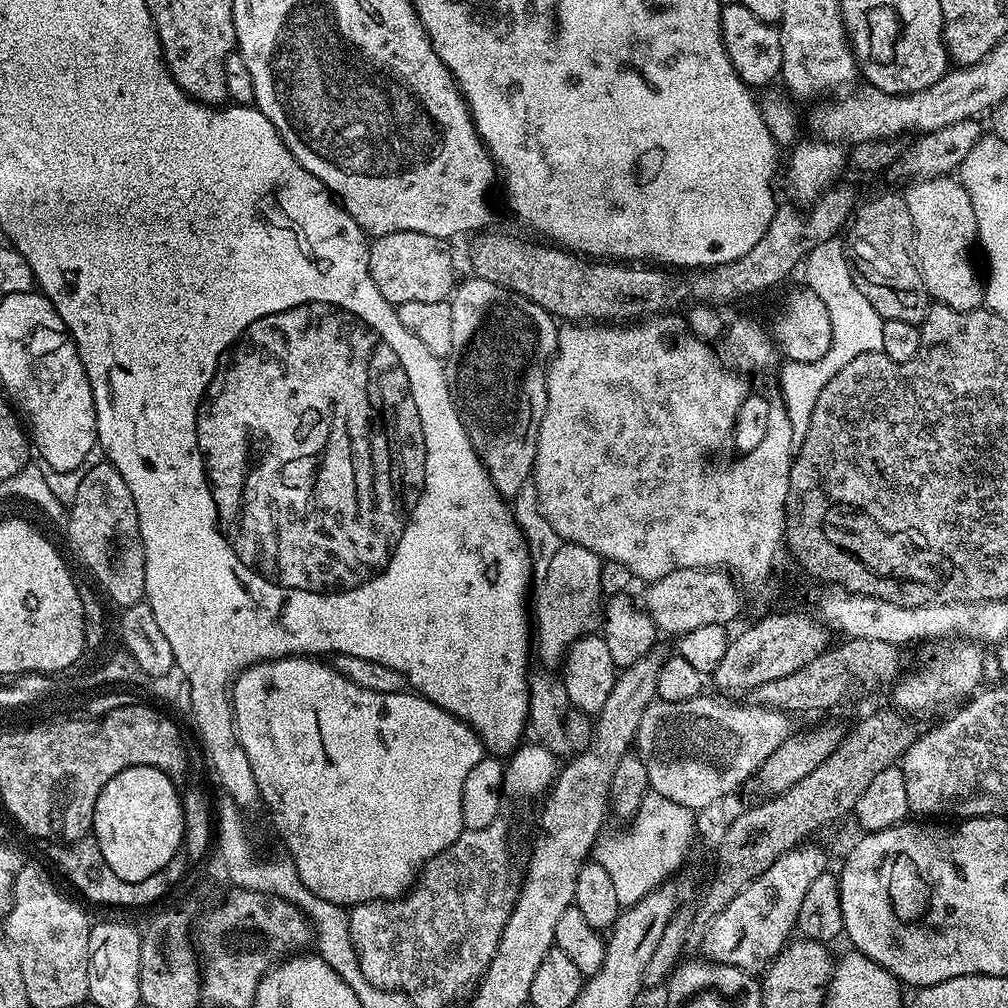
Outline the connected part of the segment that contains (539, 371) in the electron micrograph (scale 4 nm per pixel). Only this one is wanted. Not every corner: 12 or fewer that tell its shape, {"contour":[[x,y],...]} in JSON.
{"contour":[[455,285],[448,389],[496,492],[530,480],[558,324]]}

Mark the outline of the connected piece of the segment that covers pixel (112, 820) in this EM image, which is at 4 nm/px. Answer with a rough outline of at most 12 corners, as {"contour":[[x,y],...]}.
{"contour":[[134,766],[98,794],[106,866],[142,882],[181,851],[167,773]]}

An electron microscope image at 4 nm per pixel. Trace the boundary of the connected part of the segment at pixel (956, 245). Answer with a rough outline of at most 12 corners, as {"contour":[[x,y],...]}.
{"contour":[[959,179],[906,192],[916,267],[929,297],[984,304],[978,237]]}

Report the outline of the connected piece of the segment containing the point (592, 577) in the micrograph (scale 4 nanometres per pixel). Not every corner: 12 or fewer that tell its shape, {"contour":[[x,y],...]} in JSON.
{"contour":[[560,549],[539,577],[534,652],[556,670],[602,628],[601,557]]}

